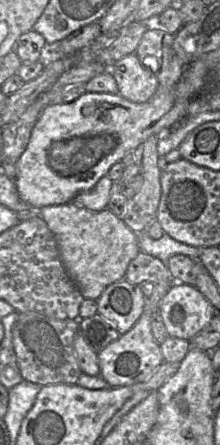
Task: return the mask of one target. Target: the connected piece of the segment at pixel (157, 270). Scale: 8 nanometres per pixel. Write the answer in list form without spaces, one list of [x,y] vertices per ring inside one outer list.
[[[139,252],[129,263],[125,273],[125,279],[137,285],[148,281],[153,284],[171,283],[173,278],[167,264],[145,252]]]

